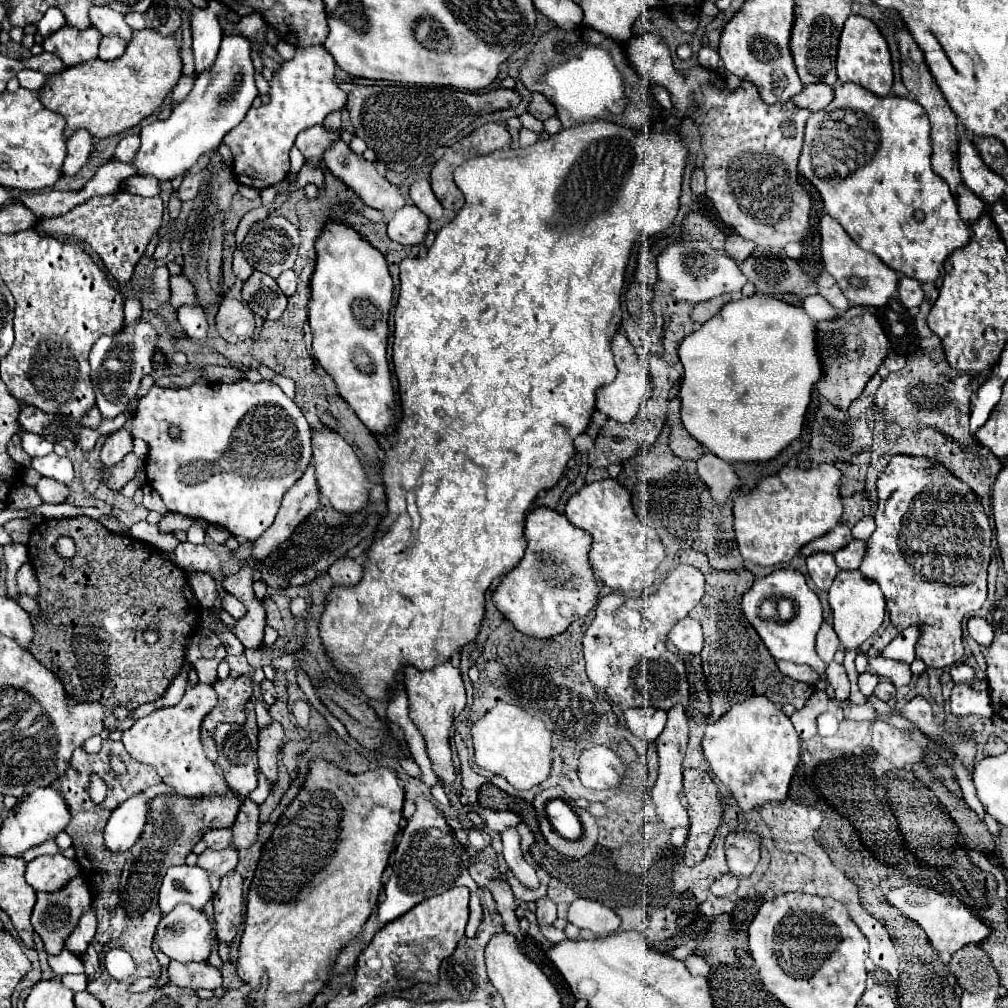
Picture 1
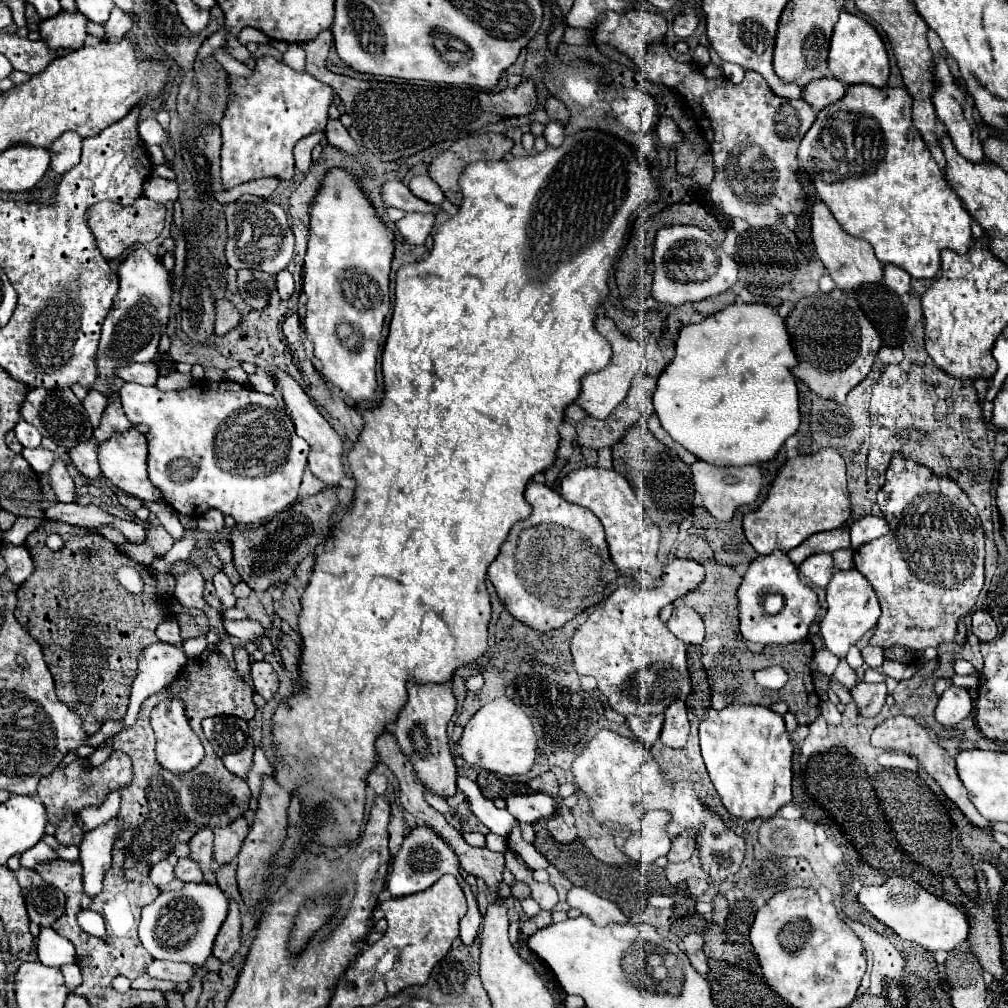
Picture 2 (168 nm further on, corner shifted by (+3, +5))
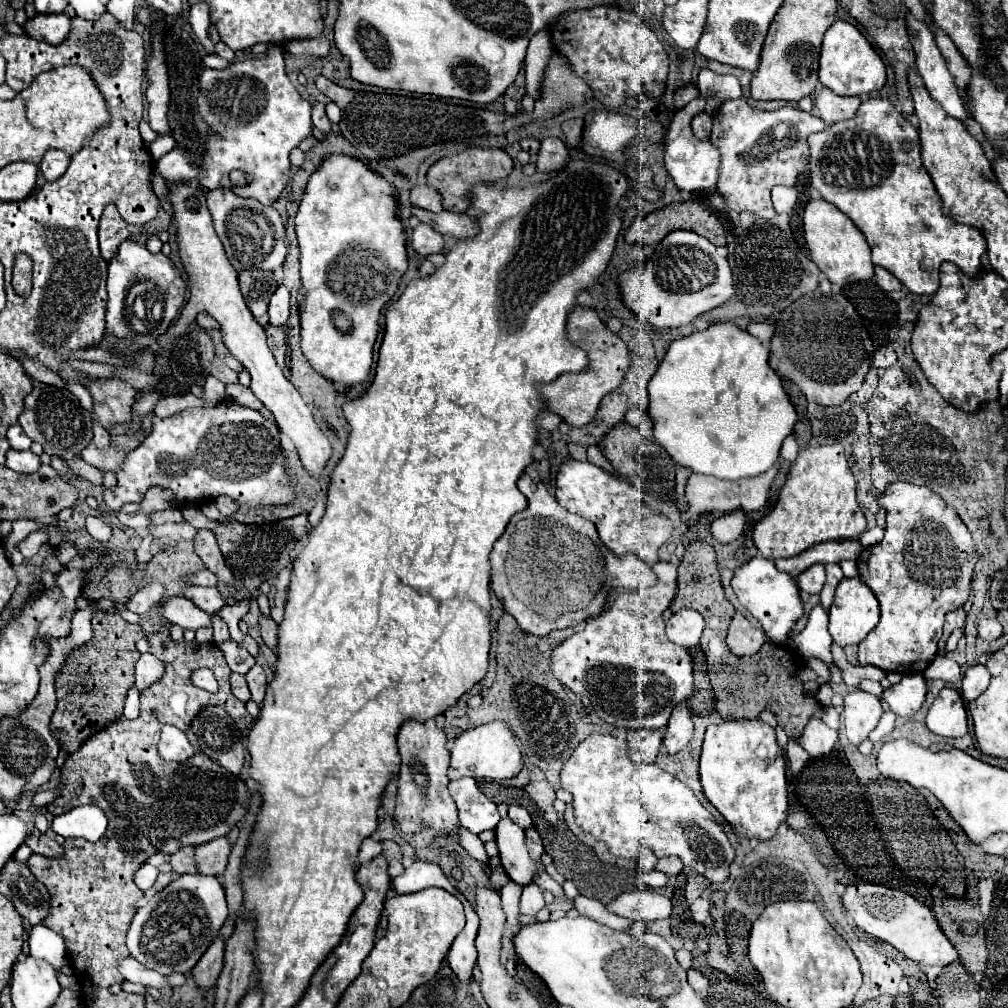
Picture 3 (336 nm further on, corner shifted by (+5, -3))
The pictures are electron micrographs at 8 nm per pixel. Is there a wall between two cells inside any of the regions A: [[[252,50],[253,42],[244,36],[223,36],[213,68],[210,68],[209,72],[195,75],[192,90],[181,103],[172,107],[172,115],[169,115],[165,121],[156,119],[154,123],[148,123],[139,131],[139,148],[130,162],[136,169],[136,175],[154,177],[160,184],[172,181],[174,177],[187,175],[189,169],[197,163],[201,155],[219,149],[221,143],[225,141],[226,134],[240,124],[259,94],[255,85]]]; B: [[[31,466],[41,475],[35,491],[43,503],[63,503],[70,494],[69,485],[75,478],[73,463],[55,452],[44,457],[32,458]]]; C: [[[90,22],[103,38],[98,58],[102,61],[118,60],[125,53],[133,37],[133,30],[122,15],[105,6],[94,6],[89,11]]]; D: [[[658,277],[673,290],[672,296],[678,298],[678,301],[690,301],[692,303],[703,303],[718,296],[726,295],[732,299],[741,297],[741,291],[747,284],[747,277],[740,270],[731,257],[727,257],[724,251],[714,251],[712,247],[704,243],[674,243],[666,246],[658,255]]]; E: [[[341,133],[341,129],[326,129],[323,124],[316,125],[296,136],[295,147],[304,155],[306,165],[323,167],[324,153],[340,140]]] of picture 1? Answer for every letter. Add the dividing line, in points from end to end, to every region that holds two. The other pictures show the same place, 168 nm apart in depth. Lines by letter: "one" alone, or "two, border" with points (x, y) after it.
A: one
B: two, border (41, 477), (45, 476), (68, 486)
C: two, border (103, 36), (115, 35), (126, 44)
D: one
E: one

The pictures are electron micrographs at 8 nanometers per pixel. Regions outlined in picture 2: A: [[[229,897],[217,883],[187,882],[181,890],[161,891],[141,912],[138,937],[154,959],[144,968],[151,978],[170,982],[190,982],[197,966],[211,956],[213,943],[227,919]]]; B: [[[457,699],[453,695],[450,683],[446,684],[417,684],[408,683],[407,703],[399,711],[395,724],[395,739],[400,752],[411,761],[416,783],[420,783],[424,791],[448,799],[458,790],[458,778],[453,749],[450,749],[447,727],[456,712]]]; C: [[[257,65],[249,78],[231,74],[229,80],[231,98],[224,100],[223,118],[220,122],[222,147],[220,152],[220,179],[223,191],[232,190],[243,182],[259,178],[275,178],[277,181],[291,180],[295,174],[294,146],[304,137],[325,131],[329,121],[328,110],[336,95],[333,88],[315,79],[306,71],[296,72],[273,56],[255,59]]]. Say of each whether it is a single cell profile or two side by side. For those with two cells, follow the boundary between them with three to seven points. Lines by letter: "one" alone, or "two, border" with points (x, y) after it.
A: two, border (154, 959), (188, 962), (195, 967)
B: one
C: one

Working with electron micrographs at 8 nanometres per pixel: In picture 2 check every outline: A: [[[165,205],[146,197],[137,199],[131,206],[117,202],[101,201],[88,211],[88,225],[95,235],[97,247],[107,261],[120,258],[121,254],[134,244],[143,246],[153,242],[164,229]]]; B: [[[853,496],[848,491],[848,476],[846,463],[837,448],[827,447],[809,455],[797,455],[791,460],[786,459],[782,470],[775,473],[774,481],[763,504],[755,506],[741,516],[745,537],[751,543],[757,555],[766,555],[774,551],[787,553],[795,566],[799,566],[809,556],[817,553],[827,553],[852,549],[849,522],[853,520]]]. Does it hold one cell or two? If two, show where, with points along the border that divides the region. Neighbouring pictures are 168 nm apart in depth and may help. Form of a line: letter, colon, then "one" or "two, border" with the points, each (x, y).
A: one
B: two, border (848, 526), (819, 531), (785, 552)

